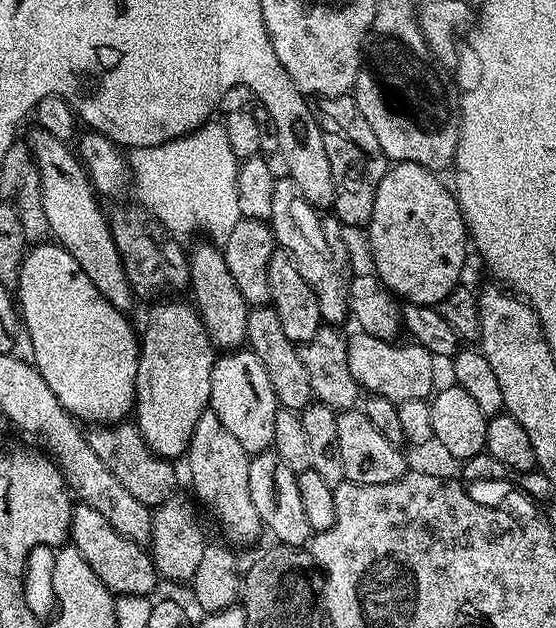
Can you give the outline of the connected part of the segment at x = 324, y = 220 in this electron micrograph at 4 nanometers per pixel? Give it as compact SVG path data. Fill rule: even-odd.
M278 178L274 181L272 214L268 223L277 247L290 255L292 262L296 262L296 270L300 270L304 277L304 282L312 286L312 294L316 294L323 321L330 326L342 326L350 316L352 271L350 252L346 249L346 240L342 237L343 229L337 216L312 206L293 180Z

